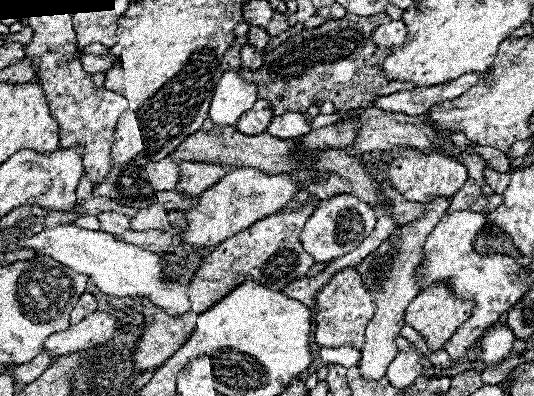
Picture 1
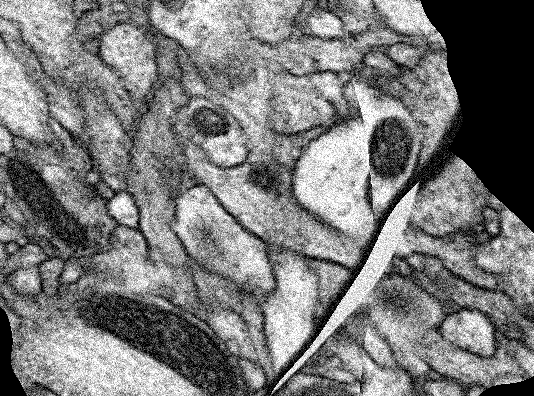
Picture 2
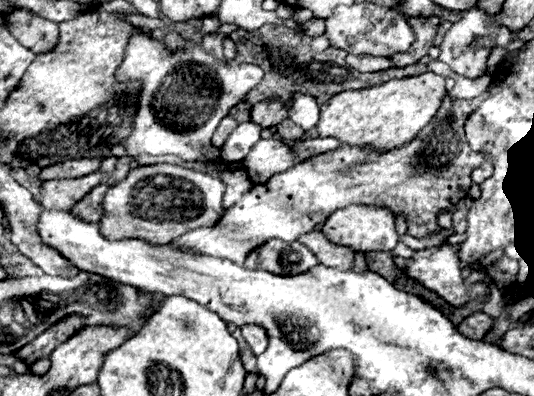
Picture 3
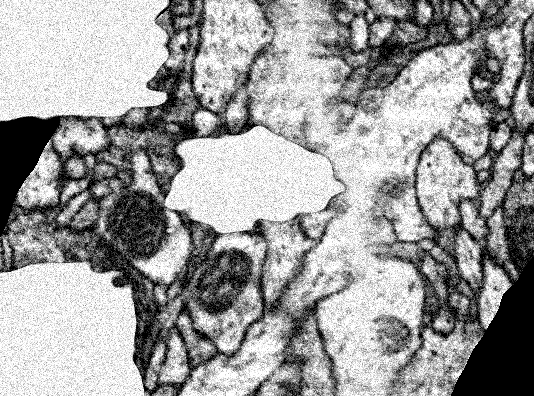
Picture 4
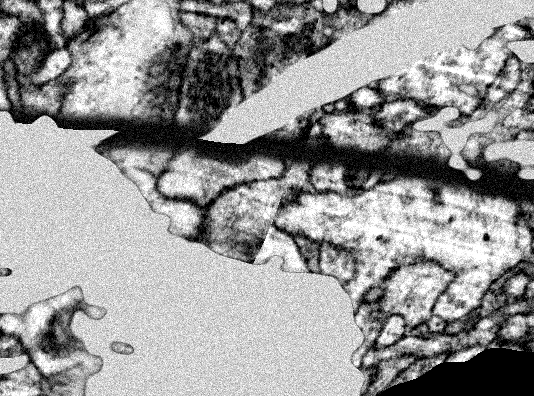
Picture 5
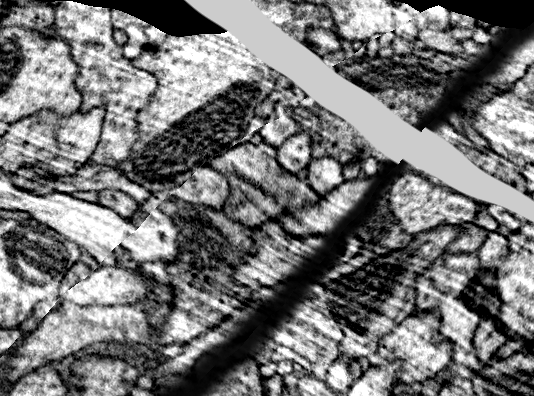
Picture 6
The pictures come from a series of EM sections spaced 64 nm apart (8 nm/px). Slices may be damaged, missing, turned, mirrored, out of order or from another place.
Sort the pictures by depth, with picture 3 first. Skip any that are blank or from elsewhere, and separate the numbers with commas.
3, 4, 5, 2, 1, 6

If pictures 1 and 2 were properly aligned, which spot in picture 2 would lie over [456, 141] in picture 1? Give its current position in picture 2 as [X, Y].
[79, 42]

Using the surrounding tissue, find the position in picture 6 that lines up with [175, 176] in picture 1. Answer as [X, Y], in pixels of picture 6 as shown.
[216, 196]

